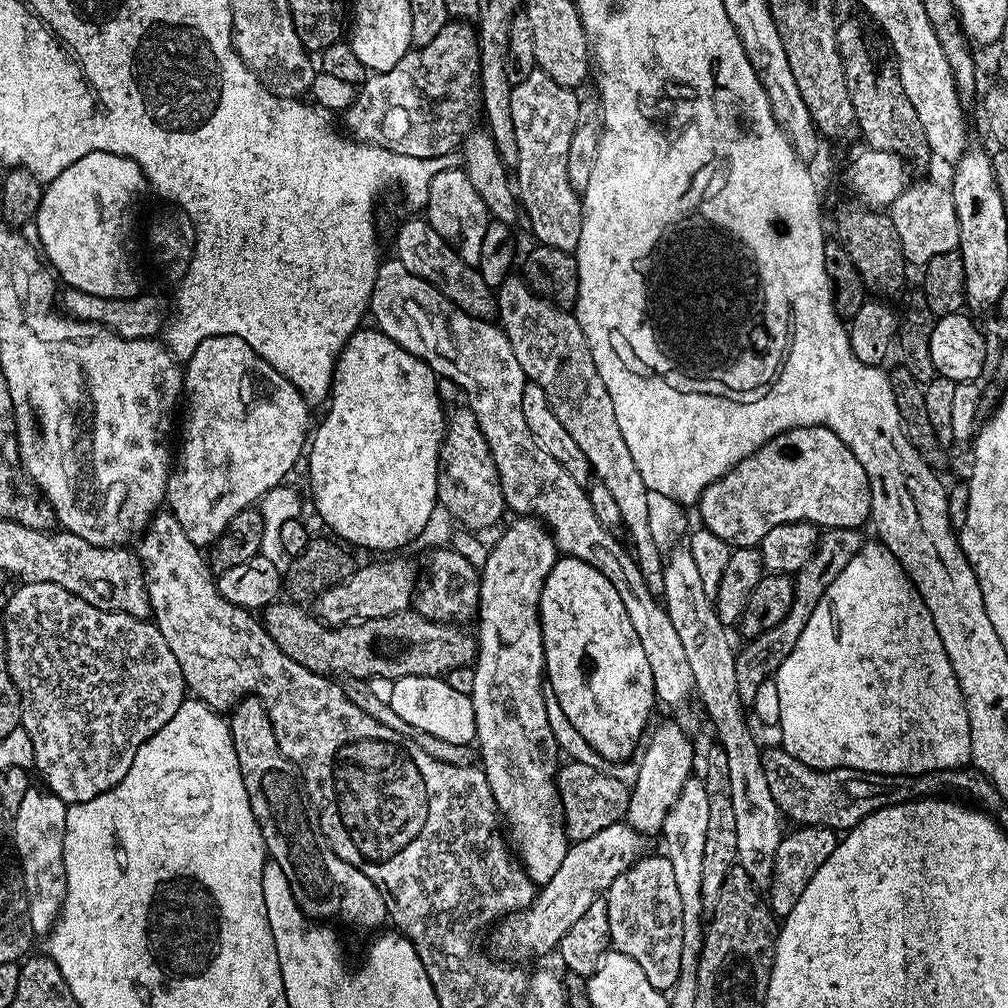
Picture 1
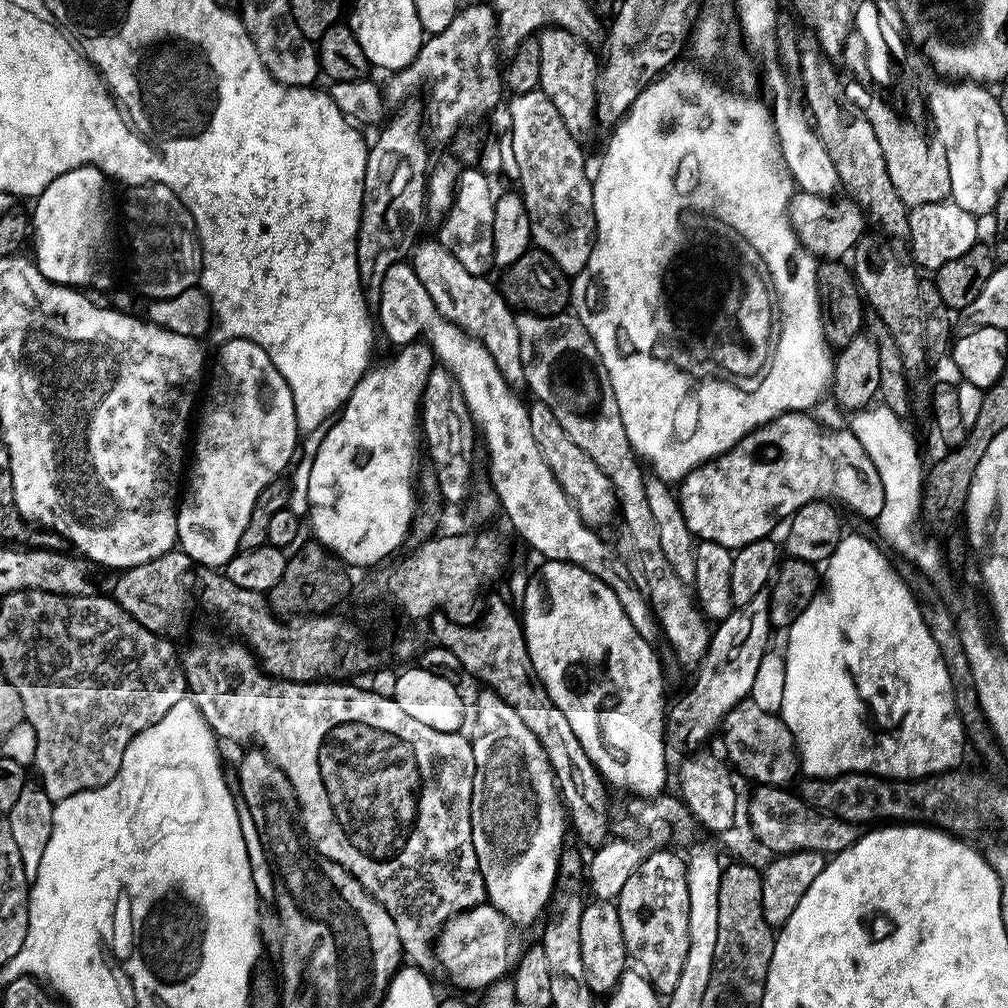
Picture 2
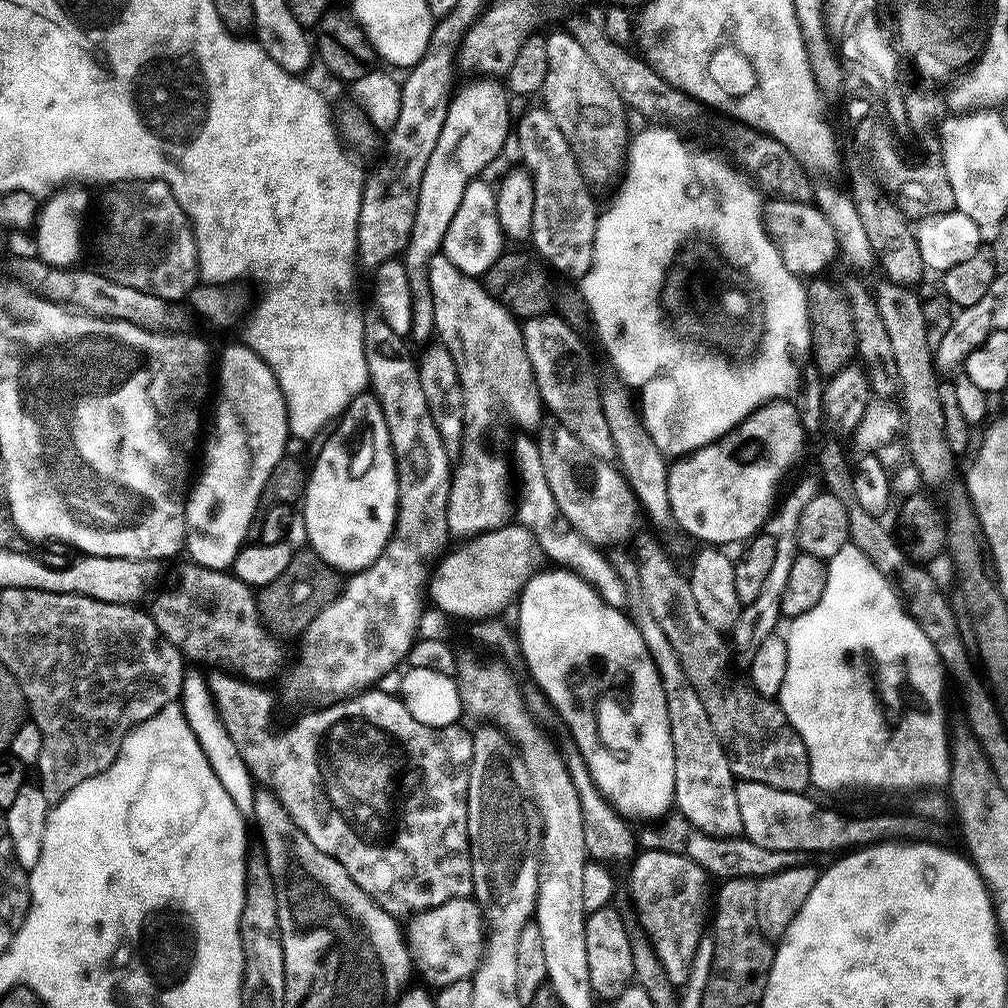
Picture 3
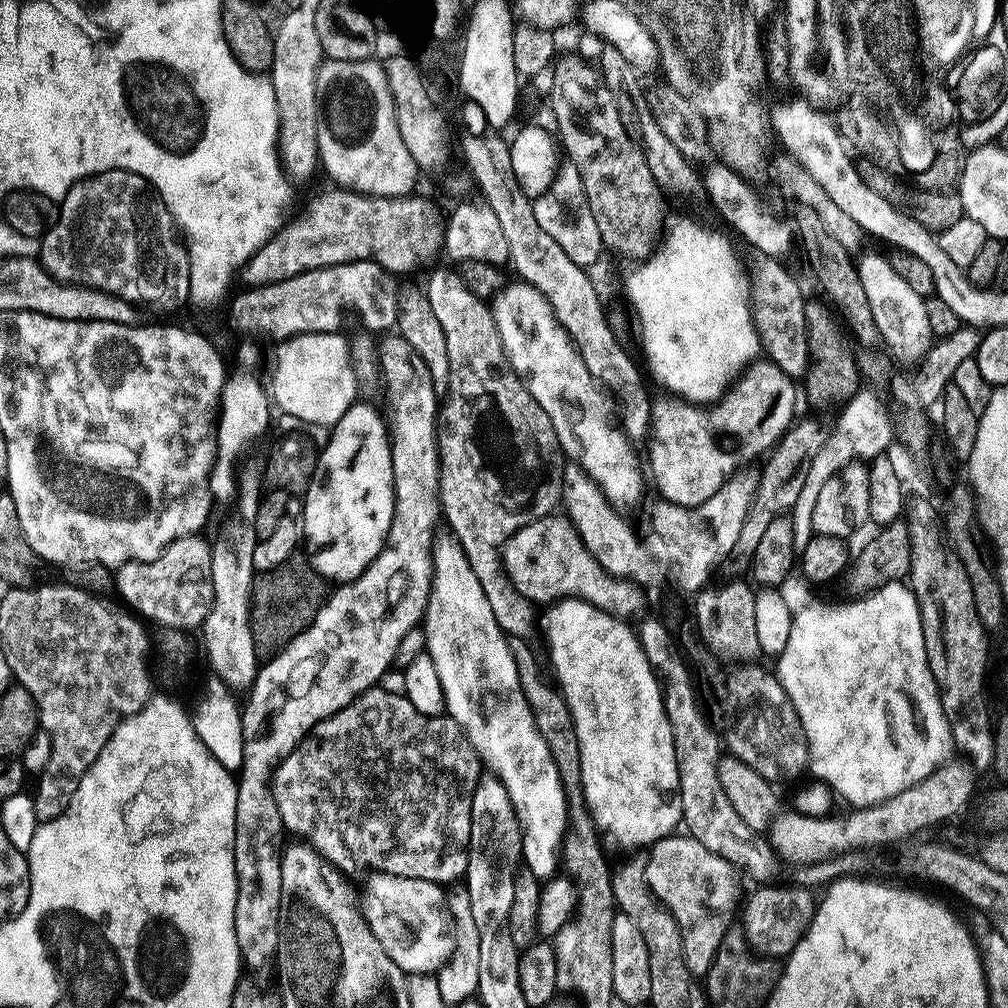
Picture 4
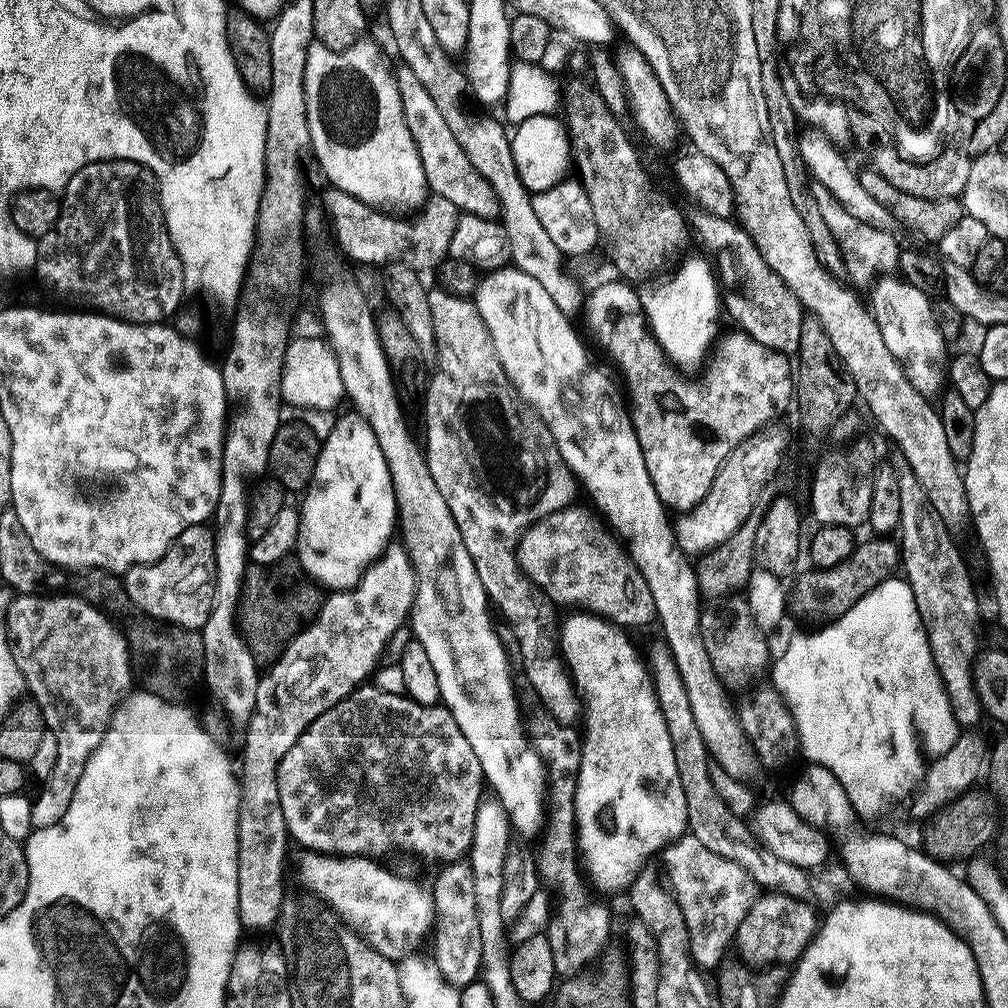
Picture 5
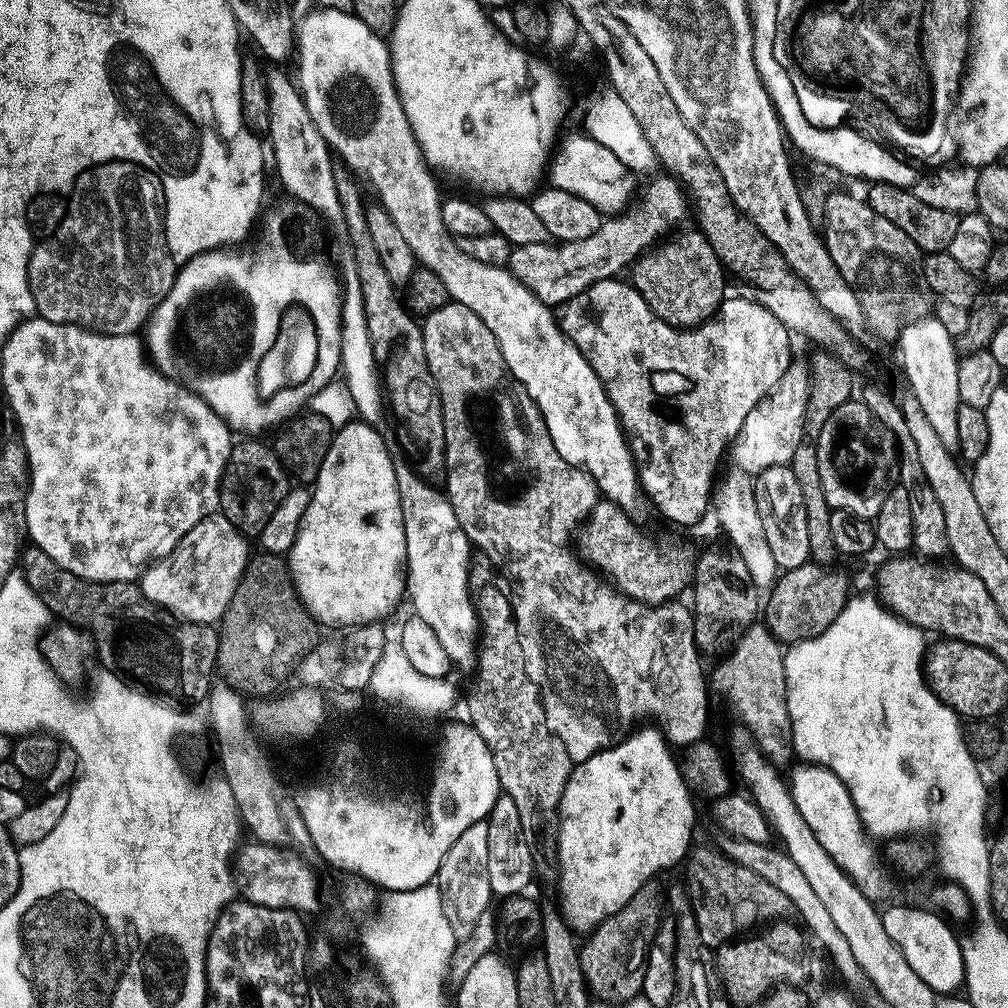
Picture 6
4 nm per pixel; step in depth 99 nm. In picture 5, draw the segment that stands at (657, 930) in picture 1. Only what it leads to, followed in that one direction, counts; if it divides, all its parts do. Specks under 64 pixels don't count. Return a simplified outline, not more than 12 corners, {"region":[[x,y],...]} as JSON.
{"region":[[690,834],[662,853],[693,965],[719,969],[757,900]]}

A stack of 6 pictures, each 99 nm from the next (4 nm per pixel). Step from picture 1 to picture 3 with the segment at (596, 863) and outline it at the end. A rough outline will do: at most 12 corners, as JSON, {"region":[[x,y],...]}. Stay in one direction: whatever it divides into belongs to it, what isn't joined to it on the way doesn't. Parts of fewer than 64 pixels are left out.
{"region":[[475,899],[425,907],[406,926],[425,985],[475,973],[486,940]]}

